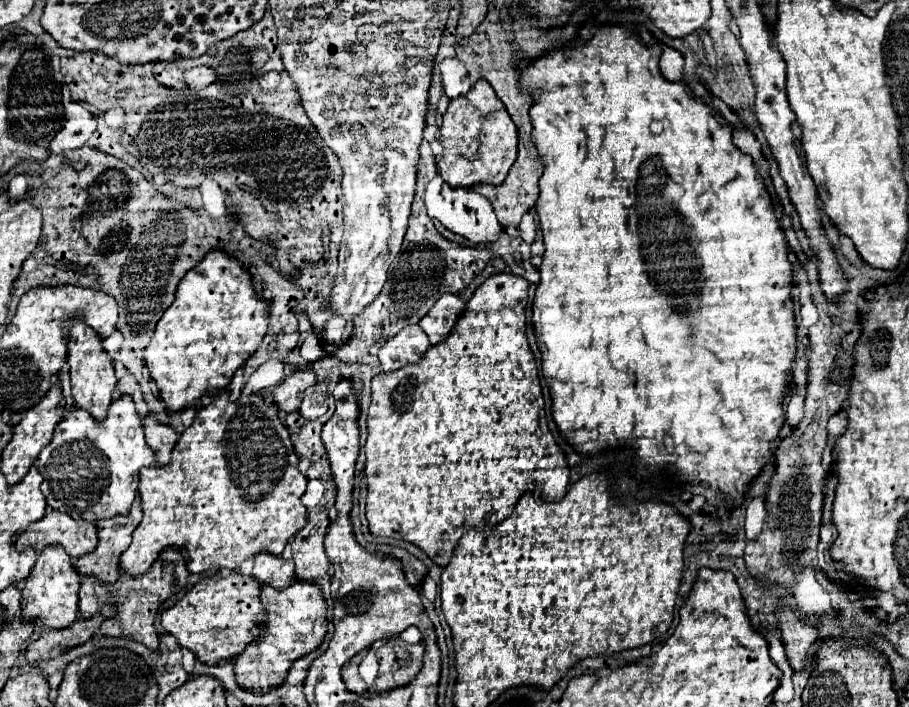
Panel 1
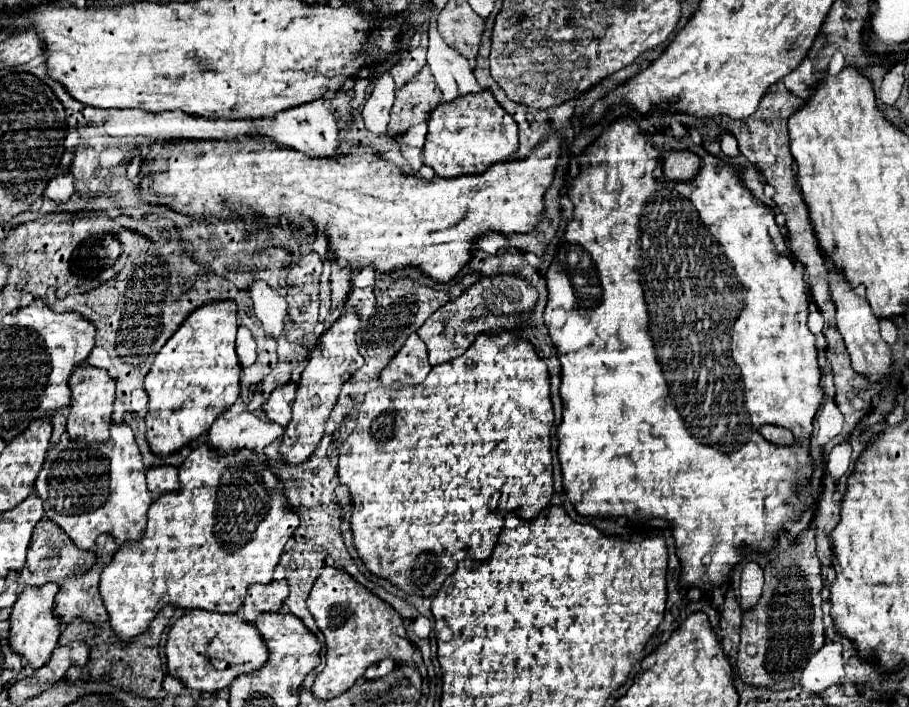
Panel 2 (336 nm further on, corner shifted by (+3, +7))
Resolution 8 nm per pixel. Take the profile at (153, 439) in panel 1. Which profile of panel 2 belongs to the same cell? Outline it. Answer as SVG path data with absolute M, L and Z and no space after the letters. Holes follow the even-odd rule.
M154 467L146 473L148 489L154 497L160 497L164 493L176 493L180 489L178 471L174 467Z

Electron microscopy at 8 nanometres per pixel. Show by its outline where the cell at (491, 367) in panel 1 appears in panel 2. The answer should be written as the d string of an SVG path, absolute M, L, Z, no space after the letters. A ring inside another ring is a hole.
M502 331L502 333L496 333L494 337L476 337L474 345L470 345L470 349L468 349L462 357L458 357L458 361L448 361L446 365L436 365L436 367L432 367L432 371L428 373L428 377L426 377L420 385L416 385L416 387L408 385L406 389L386 389L386 387L370 389L370 391L366 393L362 405L360 405L360 415L358 415L358 419L356 419L356 429L354 429L354 431L350 433L350 437L344 441L344 445L342 445L342 449L340 449L340 461L338 461L338 479L340 479L342 485L346 485L346 487L350 489L350 497L352 497L352 517L350 517L350 523L352 523L354 547L356 547L356 551L358 551L358 557L364 561L366 569L368 569L372 575L376 575L376 577L388 579L392 585L396 585L398 589L402 589L402 591L408 593L408 595L434 597L434 595L438 593L438 589L442 587L444 579L456 571L456 565L458 565L460 561L464 561L464 559L486 561L486 559L492 555L492 549L494 549L496 543L498 543L498 535L500 535L500 531L502 531L502 521L504 521L506 513L516 513L516 517L528 521L528 519L538 517L538 513L540 513L540 511L550 503L550 499L552 499L552 493L554 493L554 489L552 489L552 453L550 453L550 431L552 431L552 423L554 423L554 411L552 411L552 401L550 401L550 375L548 375L546 363L536 355L534 347L532 347L528 341L524 341L524 339L520 339L520 337L514 337L514 333L504 333L504 331Z

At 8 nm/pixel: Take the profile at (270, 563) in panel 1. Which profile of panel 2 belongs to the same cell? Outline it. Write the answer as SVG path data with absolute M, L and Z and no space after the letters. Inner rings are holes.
M284 579L272 581L270 585L252 585L242 605L242 619L246 623L254 623L260 613L278 613L288 593L288 583Z

